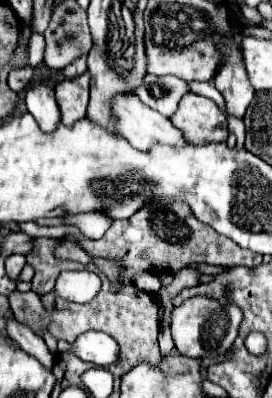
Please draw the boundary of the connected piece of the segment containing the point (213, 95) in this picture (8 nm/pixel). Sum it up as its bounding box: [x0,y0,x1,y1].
[189,80,230,117]

